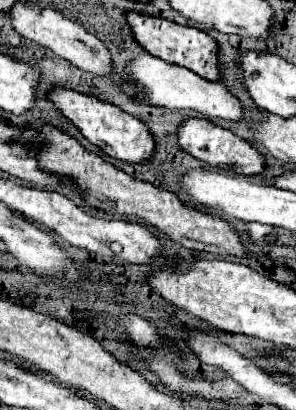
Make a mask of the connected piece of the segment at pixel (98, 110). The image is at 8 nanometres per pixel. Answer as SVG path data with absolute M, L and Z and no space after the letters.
M53 87L47 93L47 101L51 101L67 119L71 119L71 123L83 133L83 137L89 143L101 147L109 157L129 161L129 163L141 163L151 157L155 143L153 137L149 135L149 129L133 115L121 111L117 105L99 101L97 97L73 89L65 89L65 87Z

